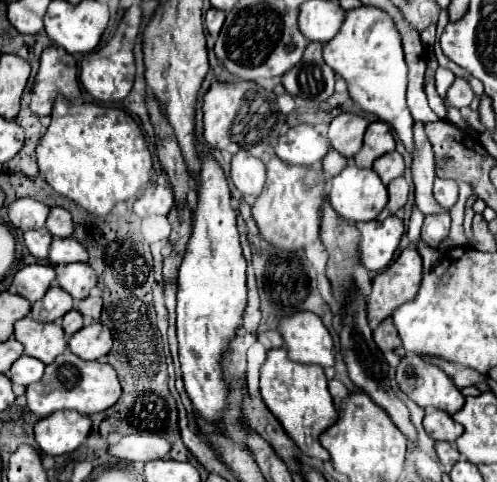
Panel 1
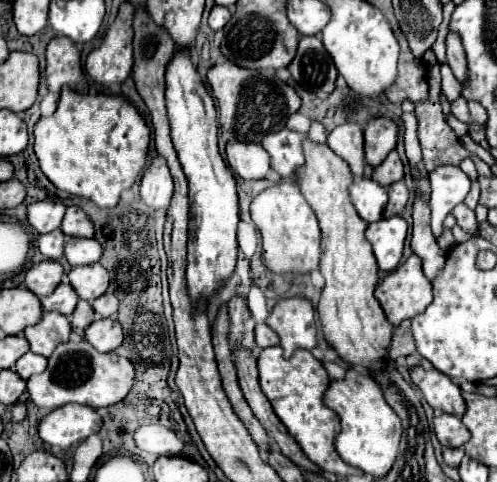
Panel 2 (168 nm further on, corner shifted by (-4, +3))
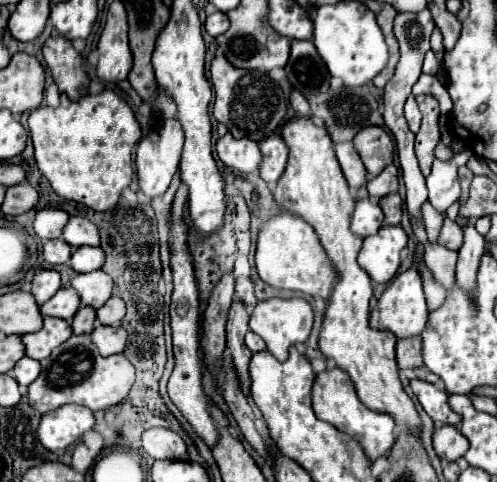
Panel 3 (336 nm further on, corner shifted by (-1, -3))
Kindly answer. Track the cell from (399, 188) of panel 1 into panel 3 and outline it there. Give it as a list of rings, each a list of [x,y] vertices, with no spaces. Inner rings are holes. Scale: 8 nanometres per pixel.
[[[390,193],[380,199],[380,207],[384,211],[386,225],[398,225],[402,219],[402,199],[398,193]]]

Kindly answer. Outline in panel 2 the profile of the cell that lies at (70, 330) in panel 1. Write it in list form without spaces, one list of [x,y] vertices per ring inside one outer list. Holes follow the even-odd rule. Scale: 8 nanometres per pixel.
[[[79,301],[77,303],[77,309],[69,317],[69,321],[71,321],[73,331],[83,337],[83,331],[95,321],[95,311],[91,309],[91,303],[89,301]]]

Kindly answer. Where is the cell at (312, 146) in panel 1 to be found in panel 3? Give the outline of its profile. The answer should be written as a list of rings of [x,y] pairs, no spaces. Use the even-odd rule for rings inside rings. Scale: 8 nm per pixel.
[[[272,135],[272,137],[268,137],[268,139],[262,141],[260,151],[262,151],[260,177],[266,183],[276,183],[282,177],[284,169],[286,169],[288,145],[284,143],[284,139],[280,135]]]

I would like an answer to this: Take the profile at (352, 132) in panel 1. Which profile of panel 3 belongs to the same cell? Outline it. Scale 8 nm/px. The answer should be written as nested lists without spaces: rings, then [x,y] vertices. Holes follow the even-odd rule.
[[[352,141],[338,143],[336,157],[338,157],[338,163],[344,171],[344,177],[350,185],[350,189],[356,191],[358,187],[362,187],[366,183],[366,169],[364,169],[364,163],[362,163],[358,151],[354,149],[354,143]]]

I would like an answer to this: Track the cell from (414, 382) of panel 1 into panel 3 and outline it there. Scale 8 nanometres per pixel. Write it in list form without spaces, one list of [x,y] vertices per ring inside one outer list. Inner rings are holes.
[[[412,379],[410,387],[434,423],[456,425],[456,427],[460,425],[460,421],[462,421],[460,415],[456,411],[452,411],[448,405],[448,393],[440,391],[436,385],[422,381],[422,379]]]

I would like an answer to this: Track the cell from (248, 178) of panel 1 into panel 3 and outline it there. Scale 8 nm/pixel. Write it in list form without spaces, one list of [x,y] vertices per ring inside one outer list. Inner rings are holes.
[[[228,133],[218,139],[216,153],[220,161],[236,173],[254,173],[258,171],[262,161],[258,143],[254,143],[252,139],[234,139]]]

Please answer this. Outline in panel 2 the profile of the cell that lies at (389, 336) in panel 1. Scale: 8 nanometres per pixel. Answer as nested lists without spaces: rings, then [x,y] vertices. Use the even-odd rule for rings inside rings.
[[[403,321],[399,327],[393,331],[391,347],[389,347],[389,357],[395,361],[399,357],[407,357],[415,353],[415,339],[411,333],[411,321]]]

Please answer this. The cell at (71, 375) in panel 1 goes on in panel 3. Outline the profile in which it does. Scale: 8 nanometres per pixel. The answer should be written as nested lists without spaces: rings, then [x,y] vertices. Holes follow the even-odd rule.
[[[88,335],[70,337],[40,363],[42,371],[28,387],[28,403],[42,415],[68,403],[84,405],[92,411],[110,409],[112,405],[118,405],[122,399],[126,399],[134,383],[134,365],[122,353],[102,357]]]

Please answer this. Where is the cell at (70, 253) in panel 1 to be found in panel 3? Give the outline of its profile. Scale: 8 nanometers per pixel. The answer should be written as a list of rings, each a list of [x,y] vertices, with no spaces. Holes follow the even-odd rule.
[[[78,247],[72,251],[70,265],[76,273],[90,273],[102,269],[104,251],[100,251],[100,247]]]

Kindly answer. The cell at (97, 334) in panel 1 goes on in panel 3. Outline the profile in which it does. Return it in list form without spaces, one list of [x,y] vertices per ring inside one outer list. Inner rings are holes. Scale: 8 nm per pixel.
[[[98,325],[92,331],[92,343],[98,347],[98,351],[100,351],[102,357],[122,353],[124,345],[126,345],[126,337],[128,337],[128,333],[122,327]]]

